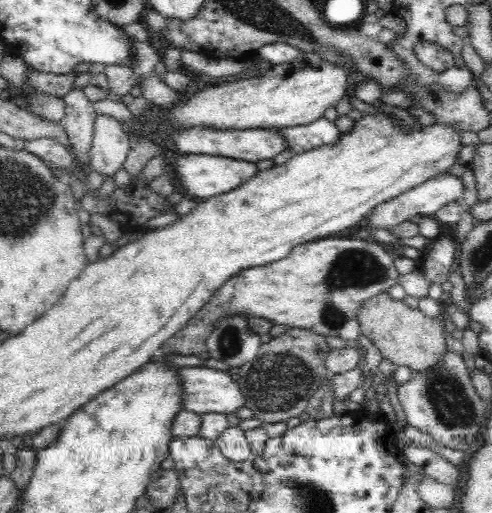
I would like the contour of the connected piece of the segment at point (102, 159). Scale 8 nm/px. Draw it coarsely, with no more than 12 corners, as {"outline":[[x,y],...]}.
{"outline":[[95,117],[89,169],[112,179],[132,143],[123,125]]}

